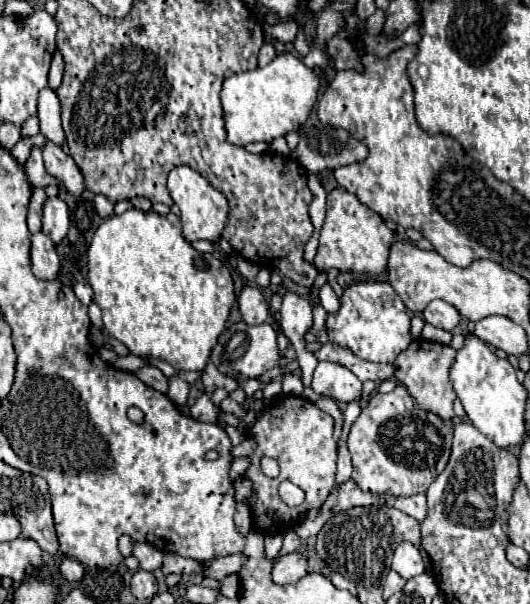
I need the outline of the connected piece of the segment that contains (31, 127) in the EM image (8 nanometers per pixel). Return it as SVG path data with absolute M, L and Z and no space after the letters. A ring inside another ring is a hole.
M33 114L33 116L23 124L21 132L23 132L23 138L31 138L31 136L37 136L37 134L39 134L39 118L37 118L37 114Z

